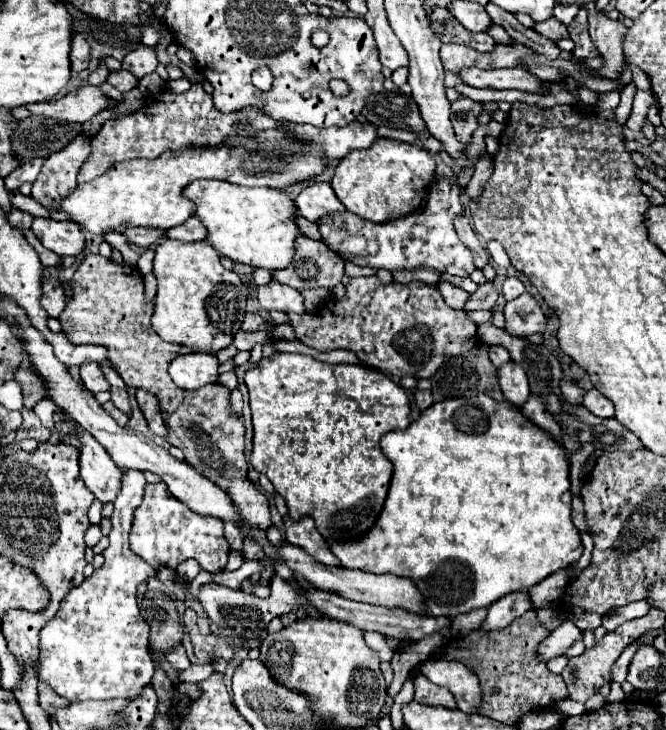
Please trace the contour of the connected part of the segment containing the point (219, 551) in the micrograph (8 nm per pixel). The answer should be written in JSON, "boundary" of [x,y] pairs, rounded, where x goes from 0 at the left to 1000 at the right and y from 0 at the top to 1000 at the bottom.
{"boundary":[[[222,662],[216,686],[204,697],[204,708],[195,727],[195,752],[210,760],[231,779],[264,779],[279,766],[294,766],[300,779],[312,785],[333,782],[342,768],[345,747],[333,730],[333,714],[312,705],[297,705],[273,686],[264,686],[246,662]]]}

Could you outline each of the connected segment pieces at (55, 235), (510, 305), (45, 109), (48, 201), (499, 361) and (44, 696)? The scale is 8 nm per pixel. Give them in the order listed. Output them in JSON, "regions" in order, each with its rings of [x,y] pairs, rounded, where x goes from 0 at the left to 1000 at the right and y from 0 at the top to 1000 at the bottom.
{"regions":[[[[51,297],[48,316],[60,327],[60,333],[81,344],[84,349],[120,349],[126,347],[126,319],[111,303],[81,303],[81,300],[63,300]]],[[[784,401],[778,410],[763,412],[757,432],[760,453],[772,462],[793,462],[820,451],[820,432],[814,429],[808,412],[796,401]]],[[[120,119],[93,136],[75,141],[48,141],[39,148],[51,158],[90,160],[105,168],[129,168],[144,155],[165,147],[165,133],[150,119]]],[[[120,185],[102,204],[72,215],[60,232],[57,245],[48,253],[48,273],[72,289],[87,289],[90,275],[99,273],[114,256],[114,240],[120,226],[135,215],[135,190]]],[[[739,473],[739,475],[736,475],[736,495],[739,495],[745,503],[763,497],[763,492],[766,492],[766,486],[763,486],[763,481],[760,481],[757,475],[751,475],[751,473]]],[[[60,936],[57,938],[57,955],[60,955],[60,968],[69,974],[69,977],[75,977],[78,971],[84,971],[84,968],[96,968],[102,960],[96,958],[96,955],[87,955],[72,938],[66,938],[66,936]]]]}

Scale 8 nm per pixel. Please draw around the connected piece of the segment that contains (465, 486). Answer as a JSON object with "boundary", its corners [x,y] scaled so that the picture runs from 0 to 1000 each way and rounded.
{"boundary":[[[718,538],[712,544],[685,544],[685,547],[667,547],[652,555],[646,555],[640,563],[634,563],[628,577],[619,577],[613,588],[607,590],[586,590],[571,601],[574,621],[592,634],[592,651],[586,662],[586,675],[580,681],[577,697],[571,703],[568,716],[541,738],[532,744],[498,744],[498,758],[514,768],[514,777],[523,779],[544,779],[559,785],[592,785],[613,790],[625,799],[625,804],[634,810],[643,832],[643,842],[667,842],[667,845],[685,845],[691,840],[703,840],[706,834],[733,832],[745,821],[757,818],[769,810],[790,810],[799,801],[811,799],[817,790],[838,779],[850,779],[874,760],[874,741],[871,727],[862,722],[856,708],[856,626],[844,615],[844,610],[820,590],[814,590],[808,582],[802,582],[796,574],[784,568],[784,563],[763,552],[763,549],[742,549],[739,544]]]}

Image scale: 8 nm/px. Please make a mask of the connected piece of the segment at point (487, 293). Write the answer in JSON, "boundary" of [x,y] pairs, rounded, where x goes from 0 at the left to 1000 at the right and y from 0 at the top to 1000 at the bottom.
{"boundary":[[[727,388],[721,390],[700,412],[697,426],[712,426],[712,423],[739,423],[745,418],[748,410],[748,399],[742,393],[742,388]]]}

